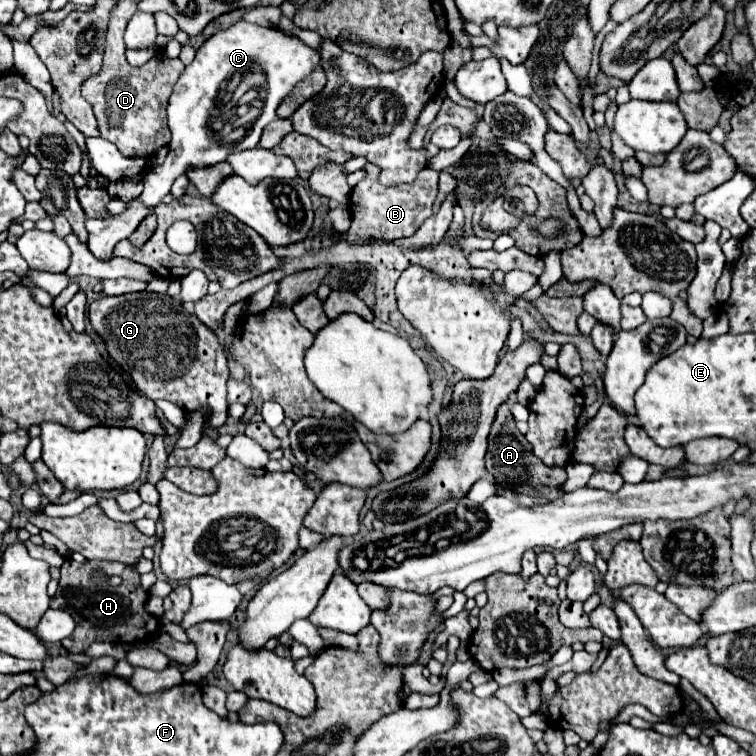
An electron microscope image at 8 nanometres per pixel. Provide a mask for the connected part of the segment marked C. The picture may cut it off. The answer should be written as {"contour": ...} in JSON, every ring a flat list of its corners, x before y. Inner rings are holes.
{"contour":[[236,22,234,26,216,32,196,50,196,58,190,66,184,68,180,80,174,86,174,92,168,102,168,126,172,132,170,152,166,162,154,166,144,178,144,192,138,196,138,202,150,206,154,210,164,196,170,192,172,182,186,172,190,166,212,166,216,162,226,160,230,152,246,150,258,146,260,134,268,122,276,118,276,108,280,102,294,90,294,86,304,80,312,70,320,64,320,52,304,44,298,36,288,36,282,30,258,26,250,22],[224,126,232,126,232,130,224,132]]}

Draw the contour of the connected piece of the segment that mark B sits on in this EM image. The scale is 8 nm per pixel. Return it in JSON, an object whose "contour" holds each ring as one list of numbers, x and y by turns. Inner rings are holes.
{"contour":[[370,162,364,168,368,170,368,176,354,186,354,192,350,196,352,226,348,230,348,240,394,240,414,235,421,224,432,215,432,204,438,194,438,172,426,168,412,184,382,186,378,184,380,168,376,168,376,164]]}

